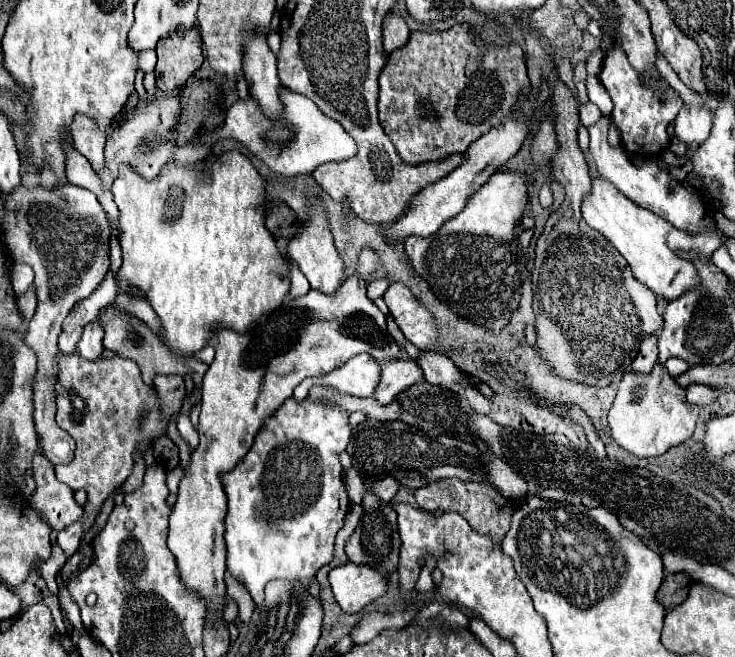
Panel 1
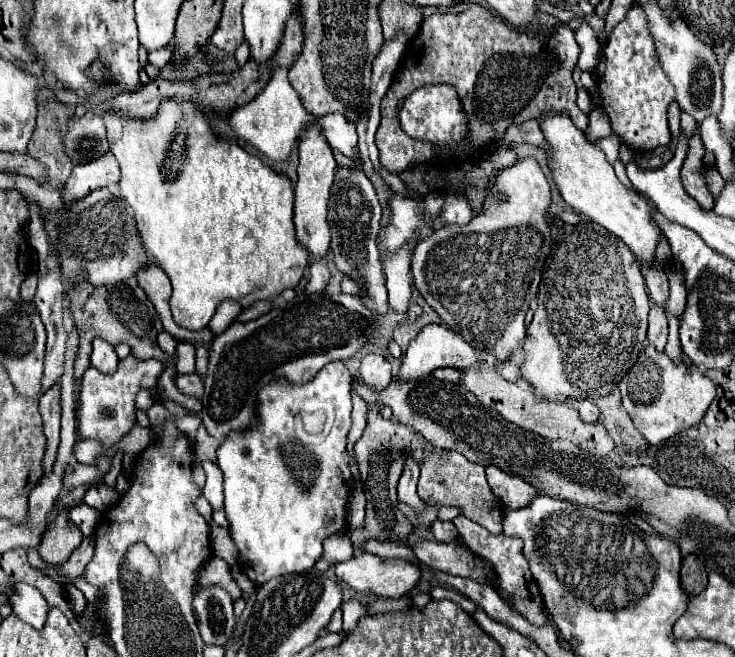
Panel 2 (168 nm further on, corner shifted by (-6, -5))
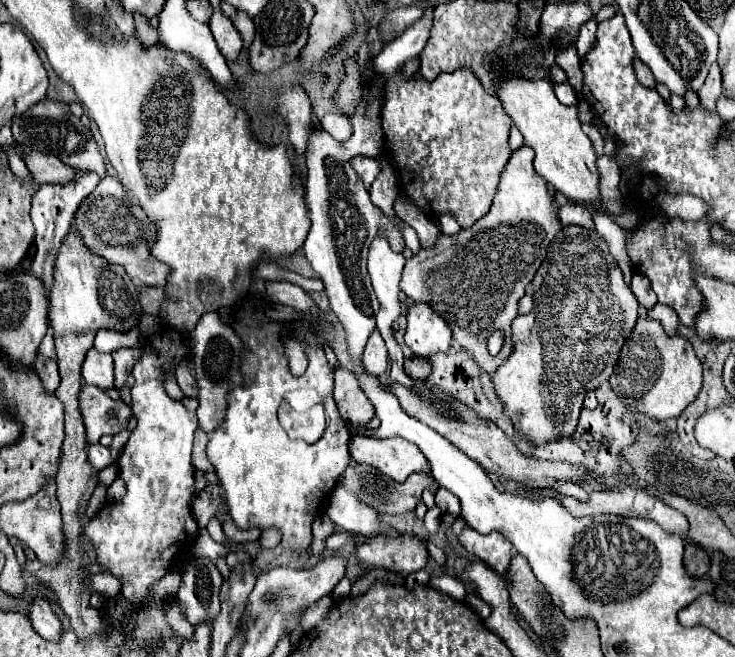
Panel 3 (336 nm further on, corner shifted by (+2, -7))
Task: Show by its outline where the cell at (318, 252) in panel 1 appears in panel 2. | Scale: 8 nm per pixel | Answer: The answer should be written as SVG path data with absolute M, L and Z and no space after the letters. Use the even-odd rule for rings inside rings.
M311 126L311 130L305 132L305 138L299 142L299 166L297 166L299 180L295 184L297 238L315 258L315 264L311 266L311 280L307 282L309 292L323 292L325 284L329 280L329 270L327 270L327 264L323 262L321 256L327 254L329 242L331 242L329 224L327 224L327 202L329 202L329 190L333 184L335 168L337 168L337 162L333 158L329 144L325 142L325 136L321 134L321 126Z

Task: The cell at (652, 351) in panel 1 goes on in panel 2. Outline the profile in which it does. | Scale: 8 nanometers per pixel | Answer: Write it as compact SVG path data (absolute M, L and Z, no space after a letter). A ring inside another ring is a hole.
M651 306L649 310L649 332L647 332L647 340L657 348L663 350L667 344L667 316L659 306Z

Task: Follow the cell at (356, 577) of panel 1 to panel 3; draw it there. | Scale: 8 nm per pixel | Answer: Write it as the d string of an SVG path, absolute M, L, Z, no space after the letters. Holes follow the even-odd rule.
M403 534L401 540L385 540L377 536L357 548L357 560L365 570L385 568L403 576L425 568L427 556L425 544L417 536L409 534Z

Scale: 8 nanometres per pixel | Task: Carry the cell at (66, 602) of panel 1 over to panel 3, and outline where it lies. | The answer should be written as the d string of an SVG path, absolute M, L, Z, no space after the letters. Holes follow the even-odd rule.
M83 386L79 392L79 410L83 416L87 442L95 444L105 434L119 434L127 430L131 408L123 402L115 402L103 388Z

